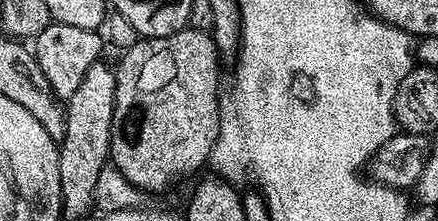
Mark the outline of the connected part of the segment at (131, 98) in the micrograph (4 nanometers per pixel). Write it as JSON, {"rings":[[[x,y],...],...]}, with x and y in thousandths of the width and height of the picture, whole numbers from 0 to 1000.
{"rings":[[[422,127],[393,158],[372,167],[326,167],[276,244],[279,281],[265,294],[265,484],[256,520],[256,629],[251,633],[251,729],[258,760],[283,792],[283,810],[317,864],[352,873],[358,855],[379,855],[395,819],[425,801],[450,774],[459,747],[468,751],[479,719],[479,692],[498,643],[498,561],[502,557],[502,416],[498,421],[498,276],[502,244],[493,195],[477,149],[461,149],[452,131]]]}

